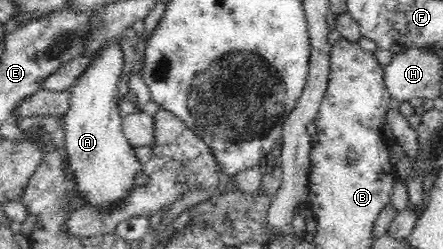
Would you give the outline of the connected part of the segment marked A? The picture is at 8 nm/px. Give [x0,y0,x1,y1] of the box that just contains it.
[62,41,142,210]

